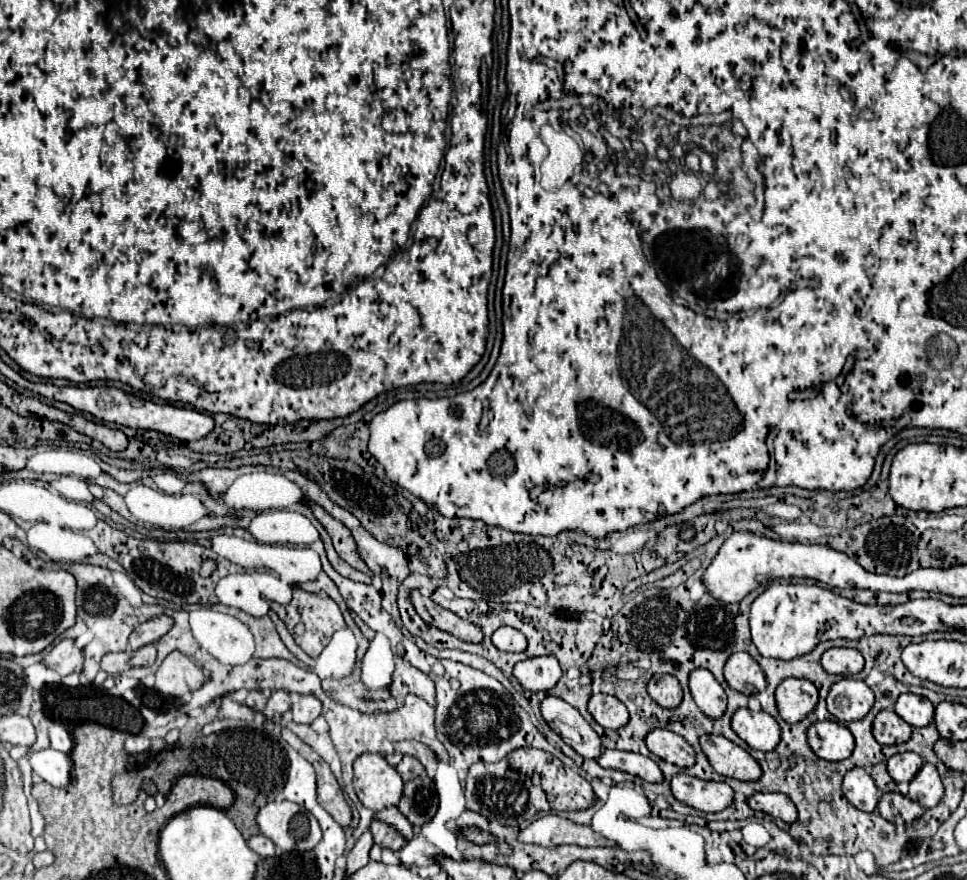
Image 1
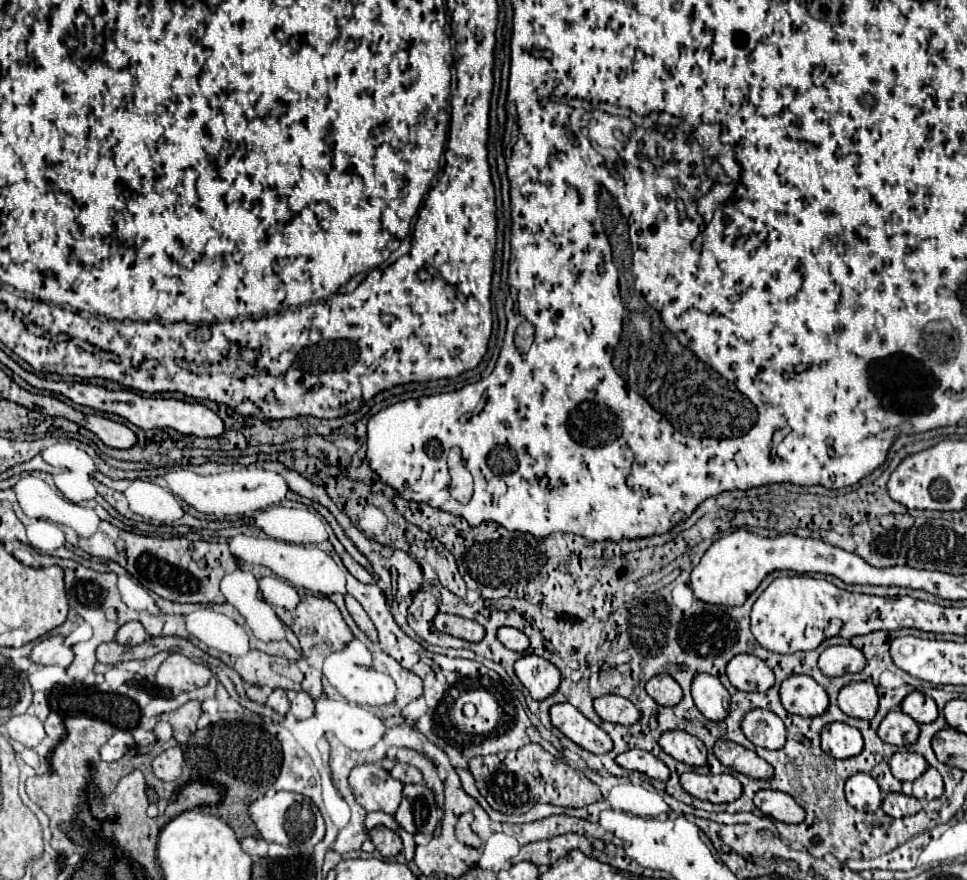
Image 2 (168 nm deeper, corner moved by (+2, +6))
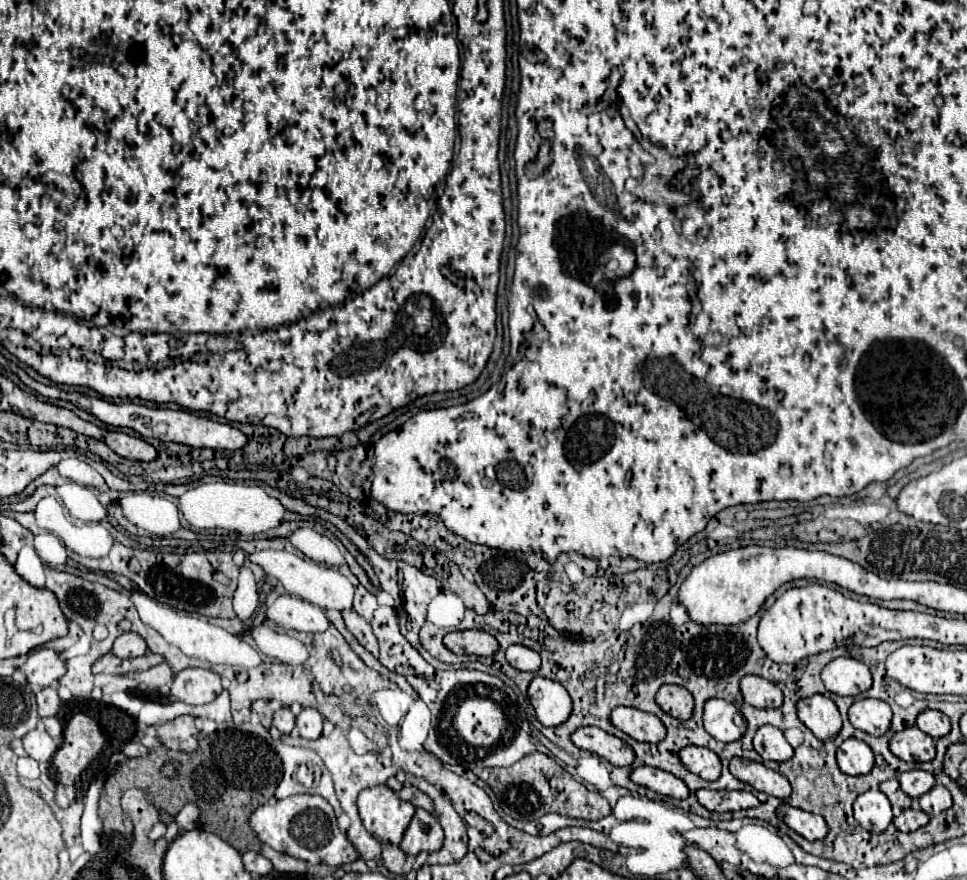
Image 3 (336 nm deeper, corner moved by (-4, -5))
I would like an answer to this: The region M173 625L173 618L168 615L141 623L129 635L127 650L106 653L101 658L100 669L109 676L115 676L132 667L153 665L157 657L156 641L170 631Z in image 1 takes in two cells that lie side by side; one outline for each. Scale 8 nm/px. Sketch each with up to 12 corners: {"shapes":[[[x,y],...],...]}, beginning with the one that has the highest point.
{"shapes":[[[161,615],[141,623],[129,635],[128,648],[156,644],[173,625]],[[156,644],[106,653],[100,669],[115,676],[132,667],[153,665]]]}

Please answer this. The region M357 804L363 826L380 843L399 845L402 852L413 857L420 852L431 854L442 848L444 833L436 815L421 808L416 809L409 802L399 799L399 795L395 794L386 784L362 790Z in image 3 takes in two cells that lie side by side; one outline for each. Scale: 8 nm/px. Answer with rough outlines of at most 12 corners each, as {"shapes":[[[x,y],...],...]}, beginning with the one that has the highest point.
{"shapes":[[[386,784],[362,790],[363,826],[400,845],[416,813]],[[419,808],[399,849],[414,857],[437,852],[444,833],[436,815]]]}

